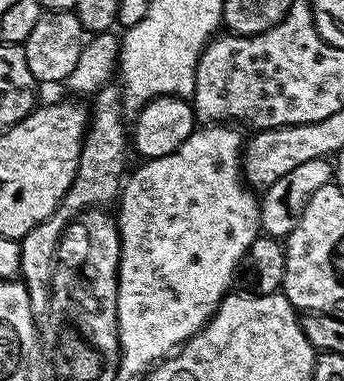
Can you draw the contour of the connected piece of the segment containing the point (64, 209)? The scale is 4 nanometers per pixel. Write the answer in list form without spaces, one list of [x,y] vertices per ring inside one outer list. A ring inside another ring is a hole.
[[[106,84],[92,95],[89,128],[85,132],[85,143],[79,152],[79,164],[75,168],[75,180],[71,180],[71,188],[63,196],[57,211],[47,220],[35,224],[31,232],[27,232],[19,240],[21,243],[20,281],[24,282],[29,293],[29,308],[34,315],[41,316],[49,309],[49,292],[53,284],[55,263],[57,261],[57,245],[62,232],[69,223],[86,210],[104,207],[118,197],[126,177],[125,146],[127,150],[127,114],[122,109],[122,88],[117,84]]]

